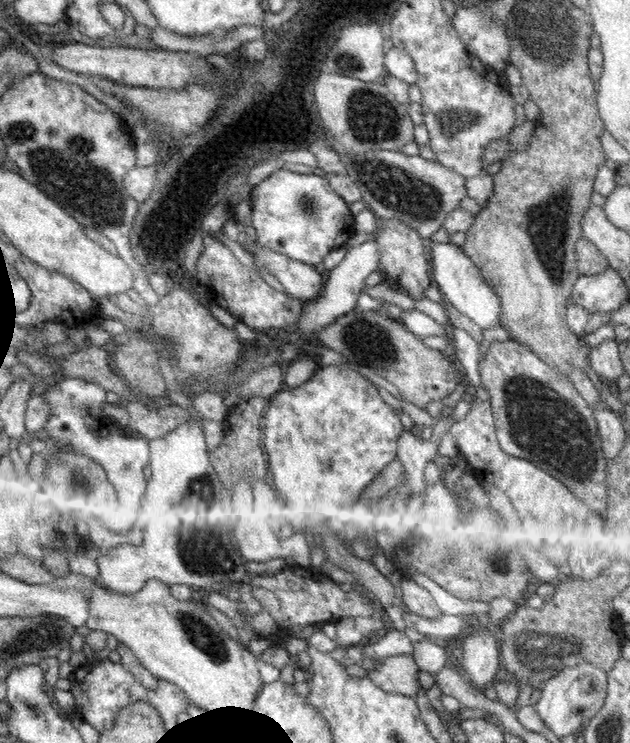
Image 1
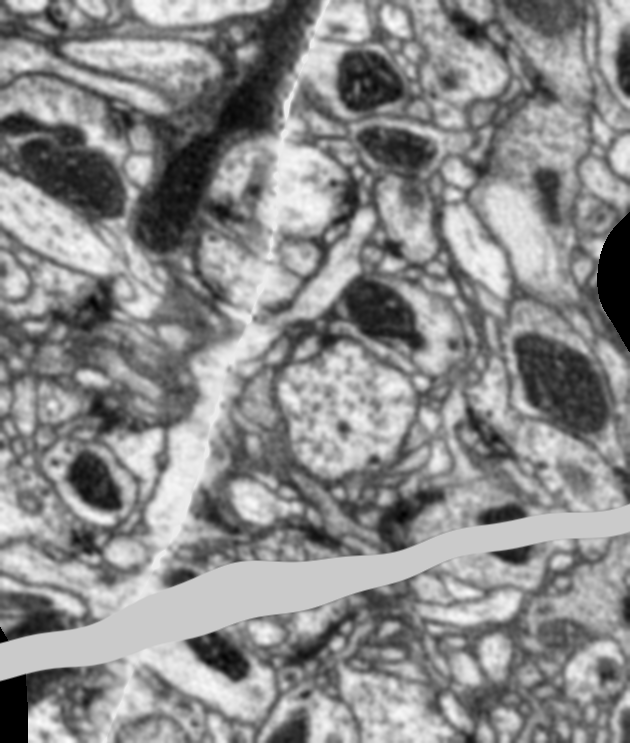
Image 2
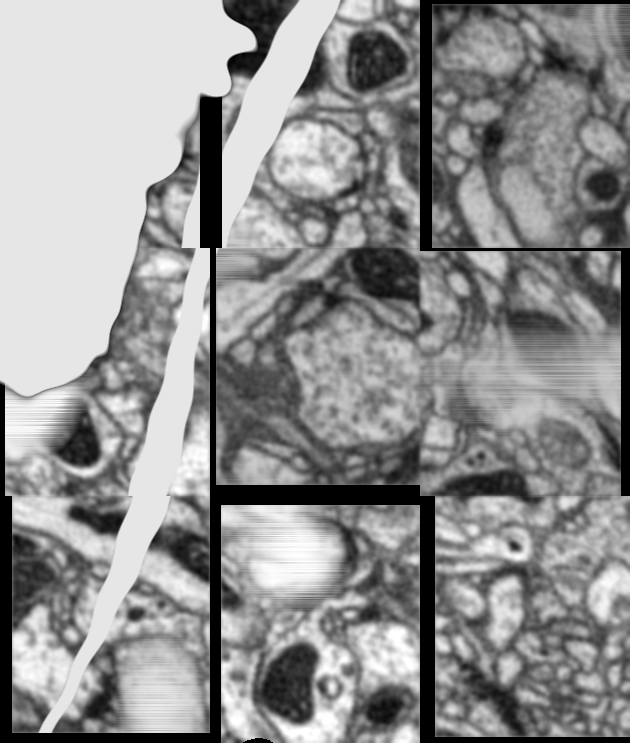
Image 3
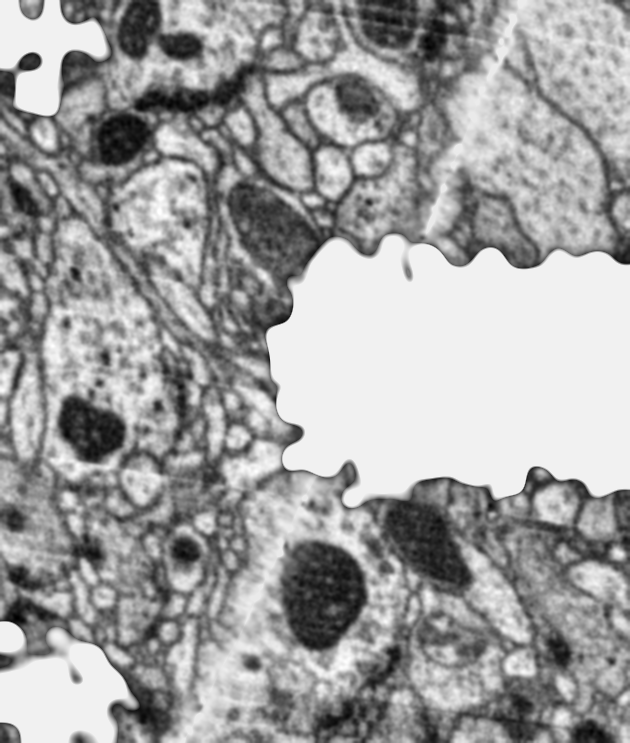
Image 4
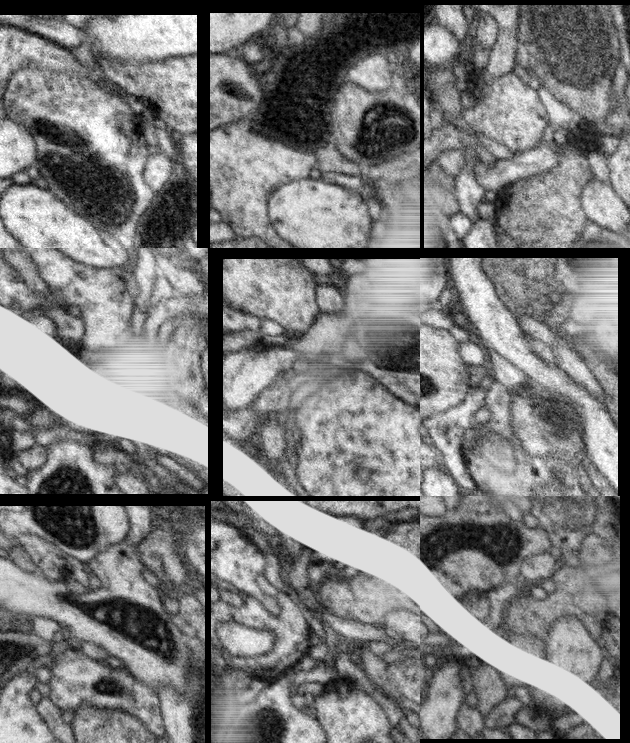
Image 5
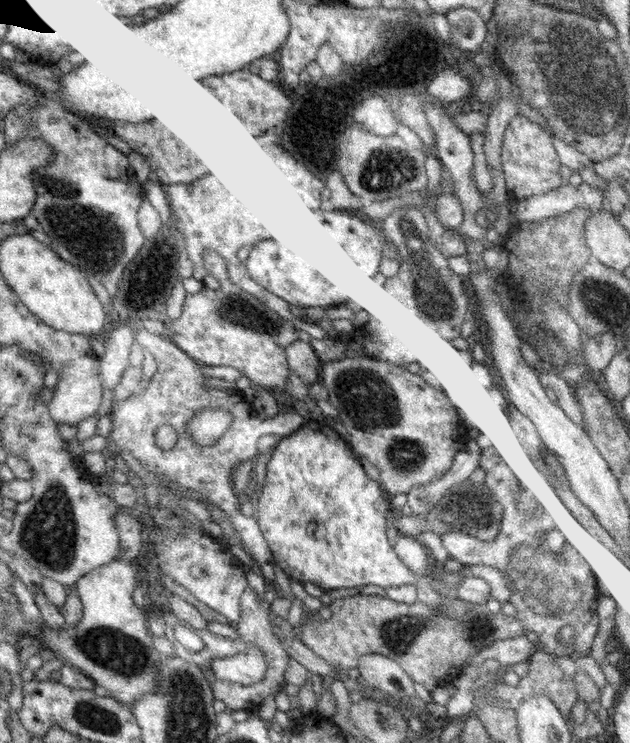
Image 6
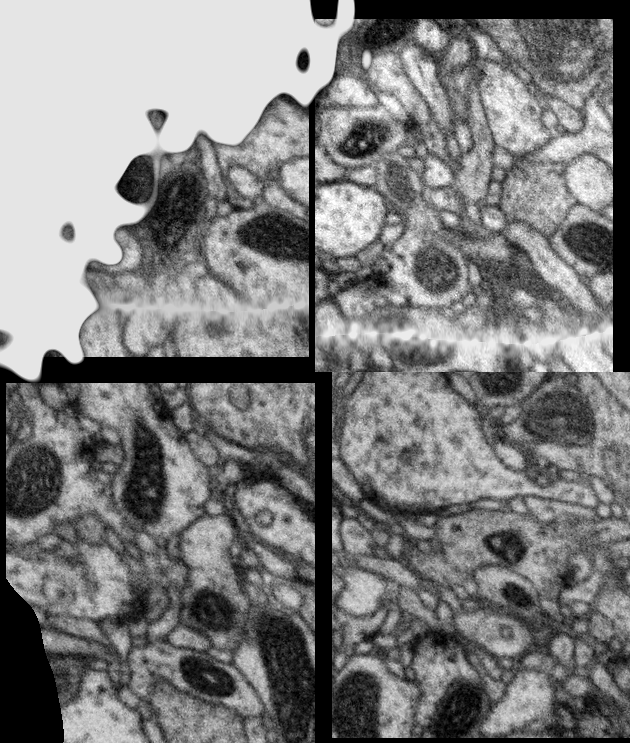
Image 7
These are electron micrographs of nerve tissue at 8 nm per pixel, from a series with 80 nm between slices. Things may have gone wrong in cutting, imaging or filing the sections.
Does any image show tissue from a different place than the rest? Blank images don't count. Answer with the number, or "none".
4

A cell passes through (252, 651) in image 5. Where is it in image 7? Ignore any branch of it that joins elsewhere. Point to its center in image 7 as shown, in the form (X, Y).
(364, 592)

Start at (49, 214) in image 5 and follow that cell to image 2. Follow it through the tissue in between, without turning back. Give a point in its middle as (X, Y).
(44, 222)

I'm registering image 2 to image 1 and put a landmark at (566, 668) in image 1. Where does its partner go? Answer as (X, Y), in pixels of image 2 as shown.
(584, 653)

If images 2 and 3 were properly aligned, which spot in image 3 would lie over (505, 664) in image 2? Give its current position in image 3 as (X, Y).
(520, 600)

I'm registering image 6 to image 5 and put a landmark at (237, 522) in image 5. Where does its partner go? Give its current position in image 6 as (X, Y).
(229, 546)

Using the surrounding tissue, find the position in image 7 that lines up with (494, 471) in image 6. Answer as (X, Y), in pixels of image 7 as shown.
(581, 378)

